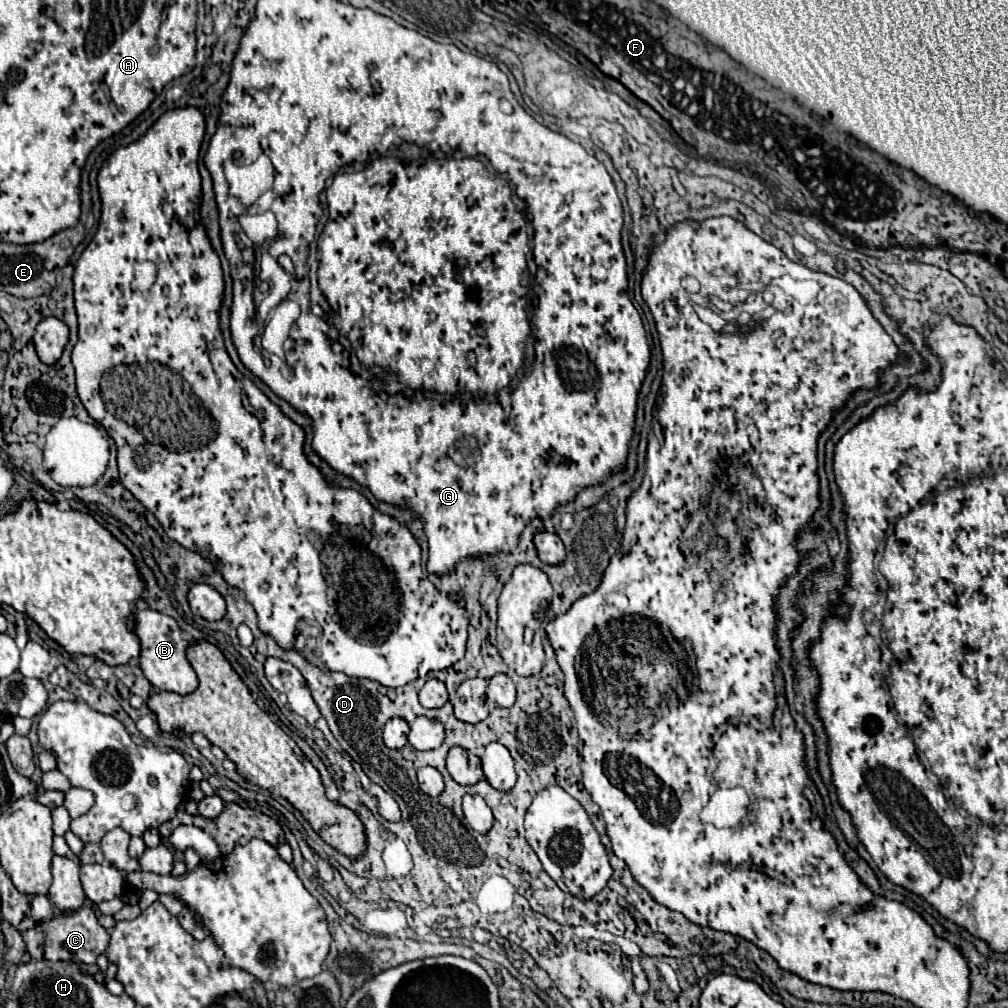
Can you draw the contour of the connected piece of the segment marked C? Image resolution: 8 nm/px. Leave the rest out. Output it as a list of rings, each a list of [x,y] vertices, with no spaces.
[[[82,907],[74,913],[60,915],[48,923],[38,923],[36,927],[24,931],[26,949],[32,959],[50,959],[50,961],[74,961],[74,963],[94,963],[100,953],[106,951],[110,943],[108,931],[98,923],[92,907]]]

